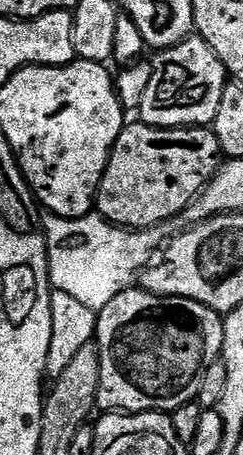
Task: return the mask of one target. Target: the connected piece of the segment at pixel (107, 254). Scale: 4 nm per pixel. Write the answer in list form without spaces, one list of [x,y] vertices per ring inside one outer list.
[[[46,214],[42,217],[42,226],[46,230],[51,289],[70,294],[95,310],[108,306],[116,294],[131,287],[151,263],[150,251],[161,249],[167,239],[165,227],[120,228],[97,214],[81,216],[78,220]]]

